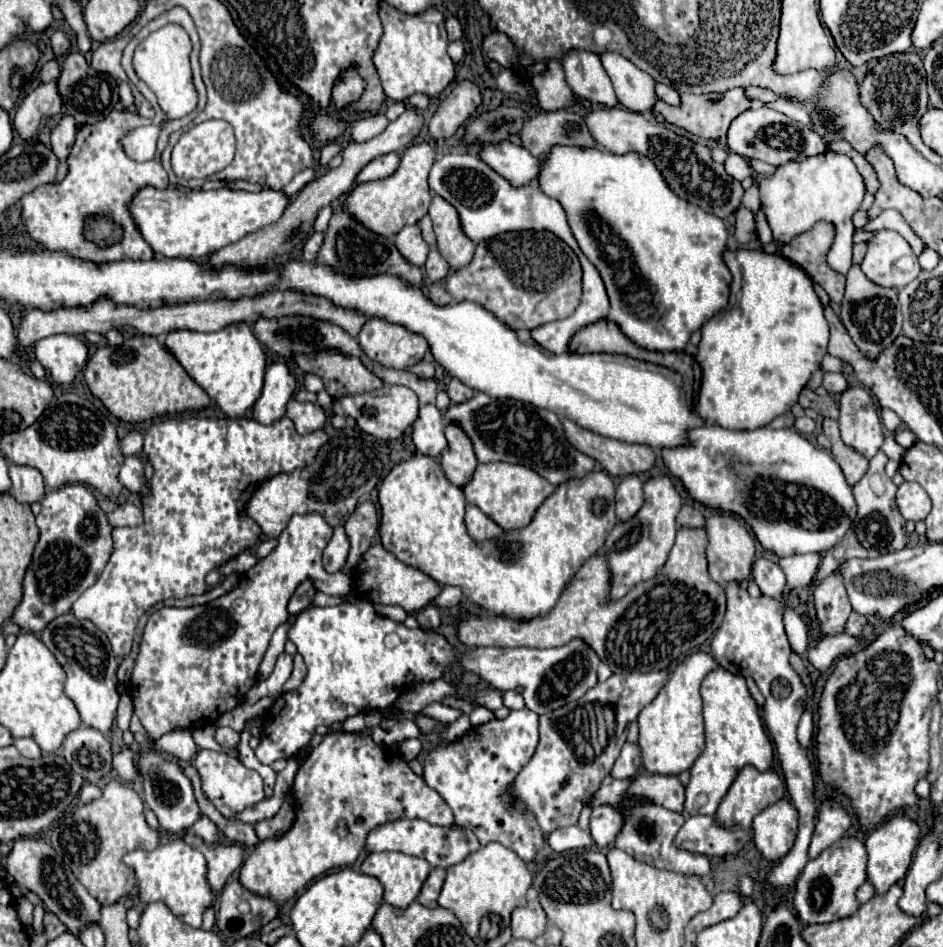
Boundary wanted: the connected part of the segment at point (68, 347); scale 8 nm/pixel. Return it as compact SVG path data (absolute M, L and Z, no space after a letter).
M52 335L36 341L36 359L52 373L52 379L62 385L70 385L88 359L84 341L74 335Z

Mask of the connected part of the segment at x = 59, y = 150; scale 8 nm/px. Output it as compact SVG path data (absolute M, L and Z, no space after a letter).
M64 115L58 123L58 127L52 131L52 153L60 159L58 169L56 169L56 179L52 183L60 183L60 179L64 179L64 175L68 173L66 159L72 151L76 129L78 129L78 123L70 115Z

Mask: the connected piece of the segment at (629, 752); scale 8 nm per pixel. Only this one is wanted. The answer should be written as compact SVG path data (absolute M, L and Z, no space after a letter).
M624 743L622 747L622 753L620 757L616 759L614 763L614 769L612 769L612 777L614 779L628 779L628 777L634 777L638 767L642 765L642 757L640 757L640 747L636 743Z

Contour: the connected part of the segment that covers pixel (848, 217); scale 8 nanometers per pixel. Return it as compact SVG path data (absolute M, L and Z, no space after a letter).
M826 151L822 155L808 157L800 163L786 163L776 169L774 175L756 177L760 191L760 207L772 229L772 237L778 243L790 243L796 235L810 231L818 221L828 221L834 225L834 241L826 255L828 265L846 275L852 265L852 215L860 209L862 197L866 193L864 181L856 171L856 165L846 155Z

